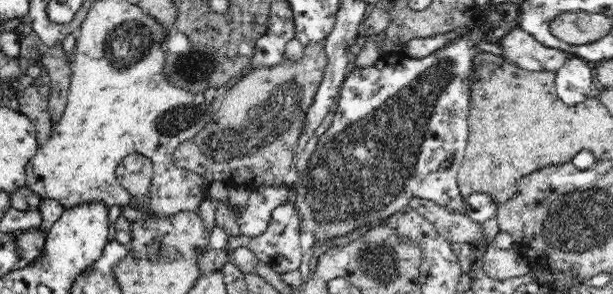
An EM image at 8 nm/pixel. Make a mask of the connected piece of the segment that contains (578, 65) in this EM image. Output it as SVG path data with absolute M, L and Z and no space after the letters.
M577 56L568 59L556 73L556 92L559 99L567 106L579 106L595 95L593 74L587 62Z

